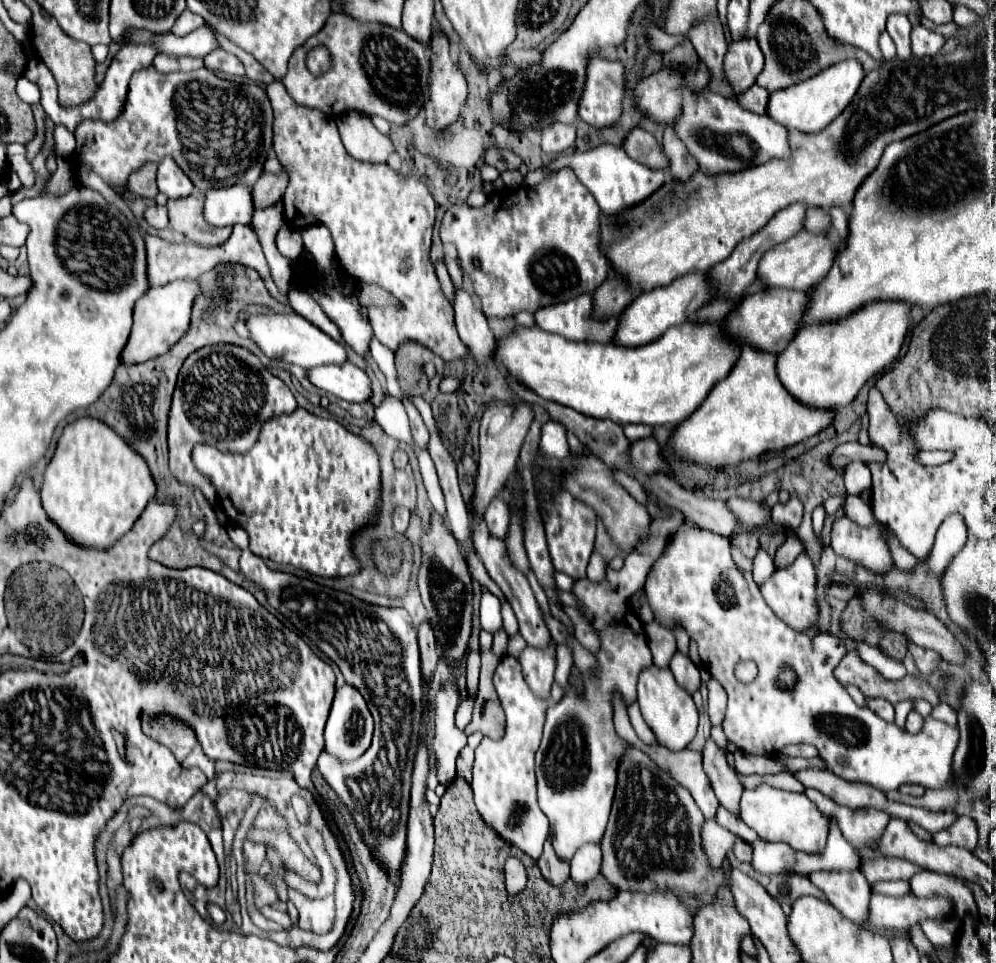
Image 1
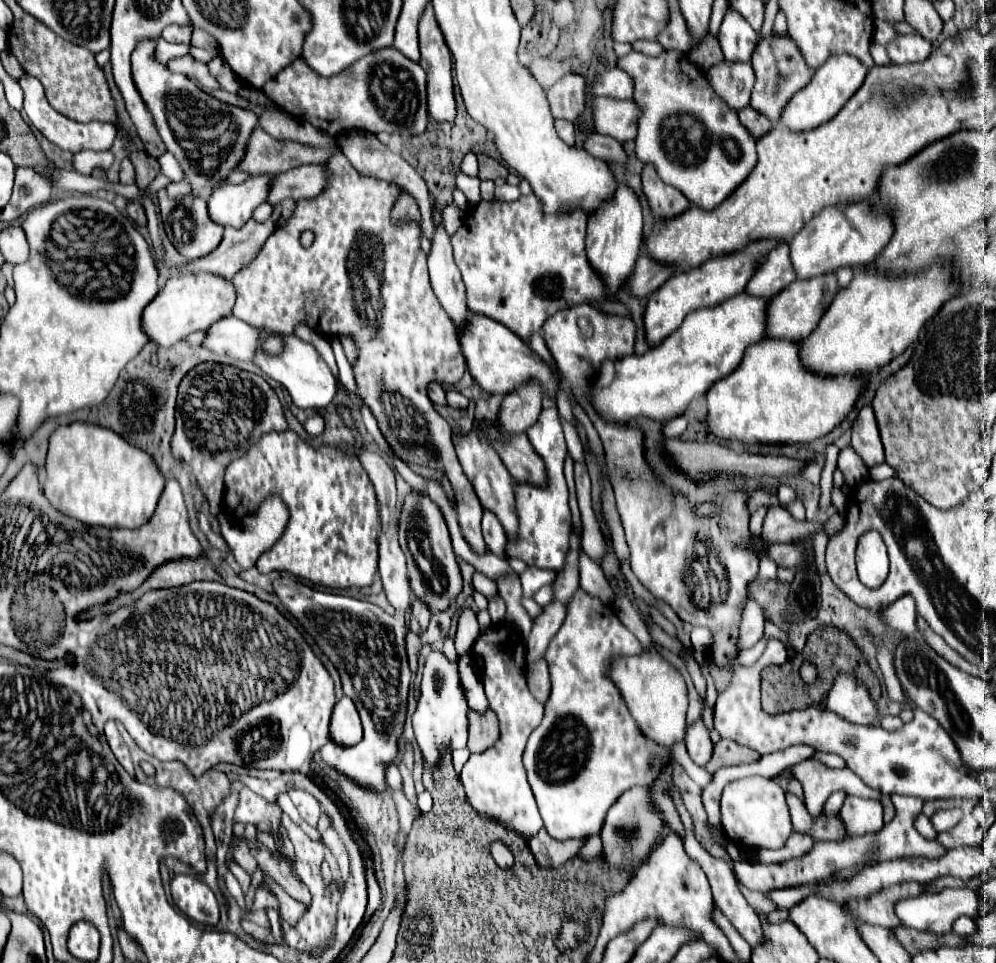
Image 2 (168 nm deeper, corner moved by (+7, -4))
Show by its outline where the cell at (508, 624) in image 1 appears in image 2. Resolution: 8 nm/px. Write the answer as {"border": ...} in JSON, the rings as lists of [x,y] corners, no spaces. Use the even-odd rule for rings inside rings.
{"border":[[[474,572],[472,584],[474,584],[474,588],[476,588],[478,592],[482,592],[484,596],[494,596],[494,594],[498,592],[498,590],[496,590],[496,582],[494,582],[492,578],[484,576],[482,572]]]}

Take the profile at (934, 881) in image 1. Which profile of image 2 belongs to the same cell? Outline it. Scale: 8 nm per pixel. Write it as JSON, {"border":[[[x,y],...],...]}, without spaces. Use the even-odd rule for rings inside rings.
{"border":[[[962,916],[954,922],[954,932],[960,934],[960,936],[970,936],[970,934],[976,934],[976,922],[970,920],[968,916]]]}

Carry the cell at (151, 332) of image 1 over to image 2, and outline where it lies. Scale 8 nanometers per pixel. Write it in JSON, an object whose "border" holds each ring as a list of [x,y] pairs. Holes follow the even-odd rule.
{"border":[[[208,272],[176,274],[166,280],[158,296],[146,306],[142,314],[142,326],[146,328],[150,340],[158,342],[164,348],[170,348],[176,342],[184,340],[188,334],[206,330],[216,320],[230,316],[234,302],[236,302],[236,288],[232,280]]]}

